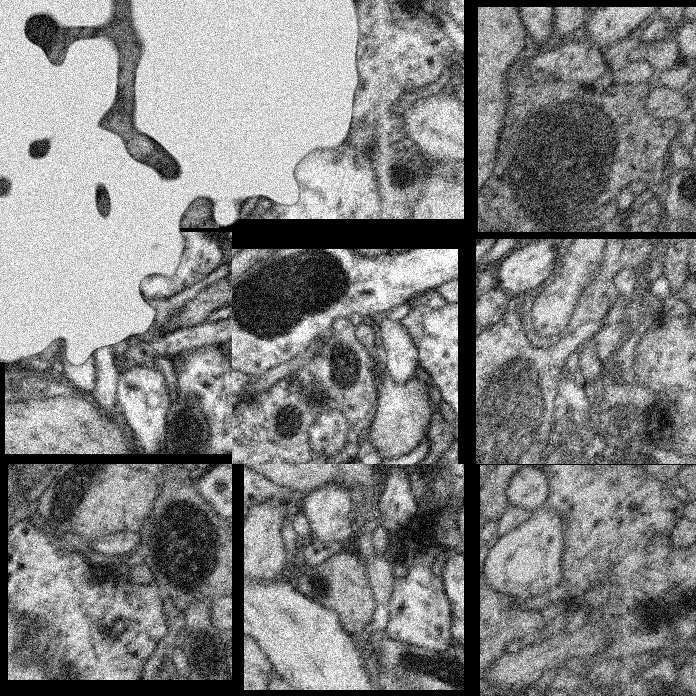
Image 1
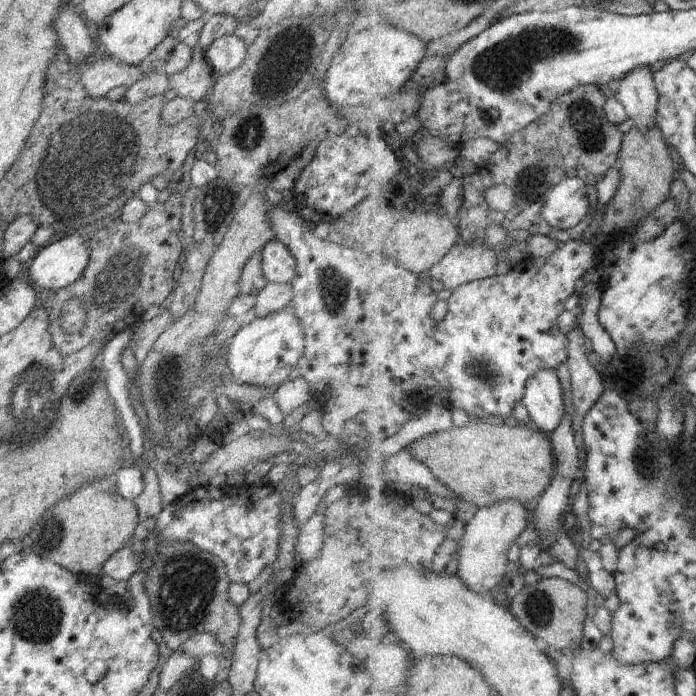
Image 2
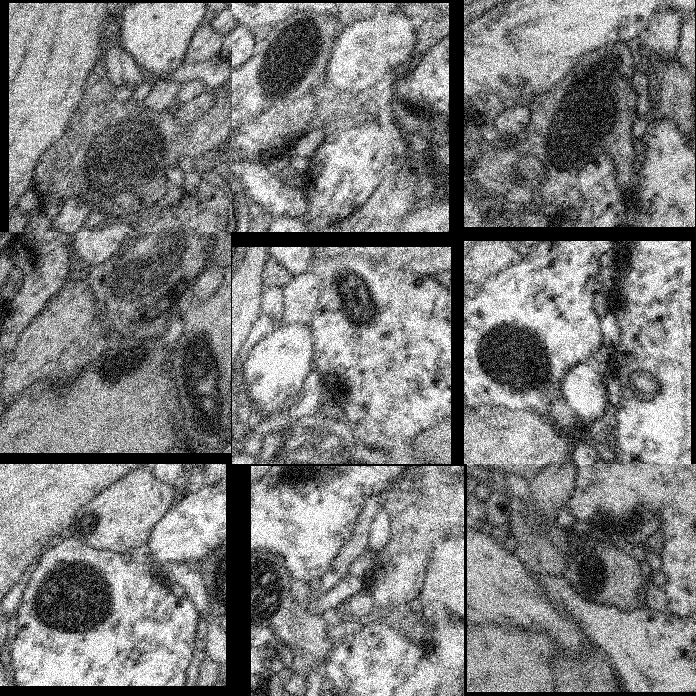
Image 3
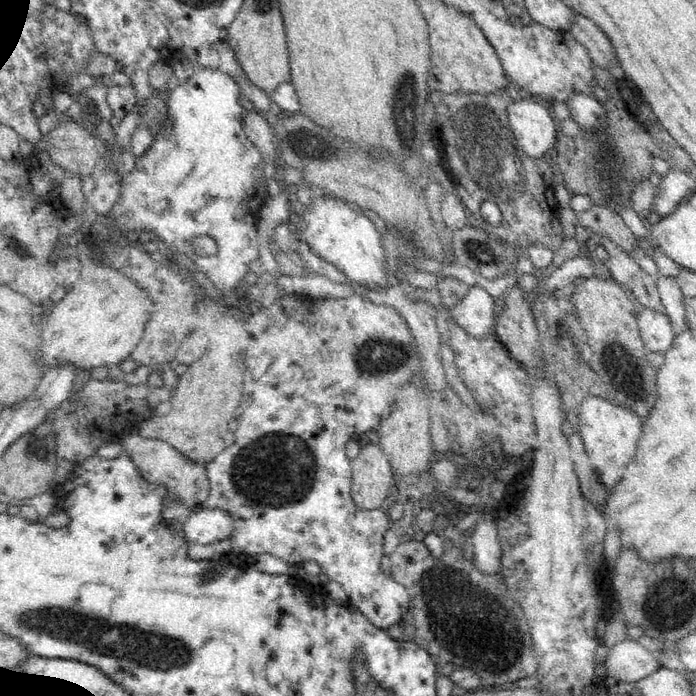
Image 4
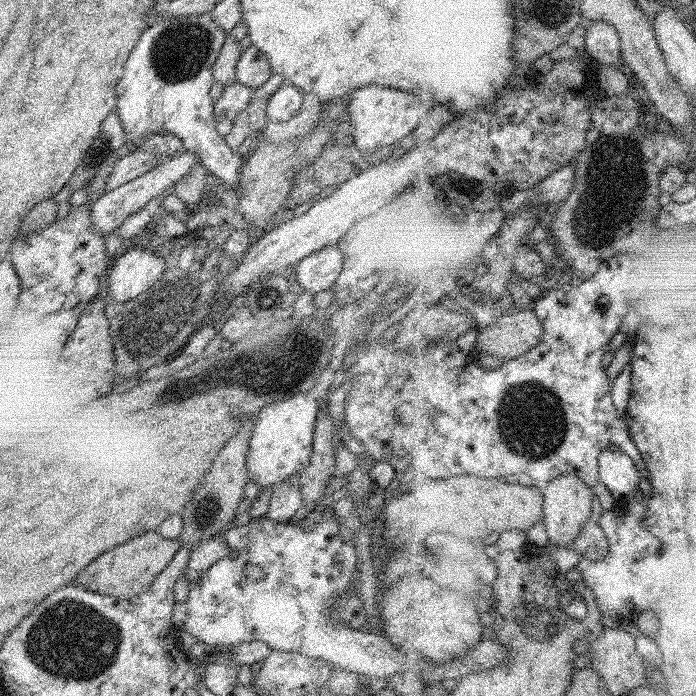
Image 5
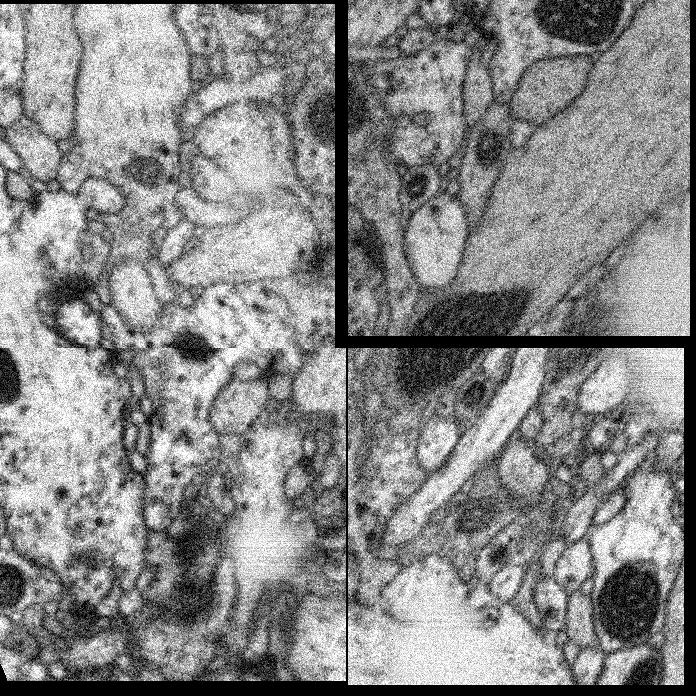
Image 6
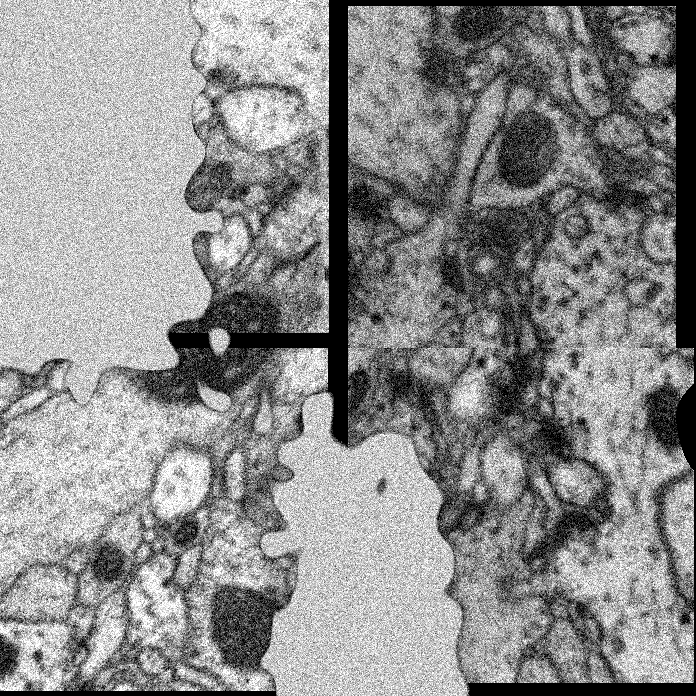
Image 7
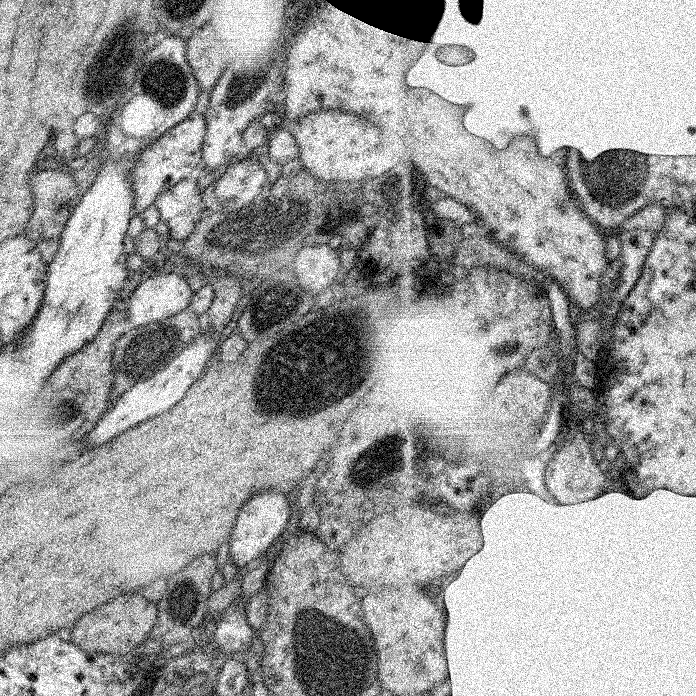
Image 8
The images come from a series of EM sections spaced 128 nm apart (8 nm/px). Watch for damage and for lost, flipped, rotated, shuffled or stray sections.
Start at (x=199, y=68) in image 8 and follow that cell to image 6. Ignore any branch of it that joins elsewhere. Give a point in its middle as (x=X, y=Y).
(x=579, y=630)

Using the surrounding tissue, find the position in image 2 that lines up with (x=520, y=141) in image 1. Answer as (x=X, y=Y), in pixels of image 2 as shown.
(x=42, y=144)

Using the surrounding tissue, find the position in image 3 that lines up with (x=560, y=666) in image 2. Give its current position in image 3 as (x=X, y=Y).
(x=611, y=632)

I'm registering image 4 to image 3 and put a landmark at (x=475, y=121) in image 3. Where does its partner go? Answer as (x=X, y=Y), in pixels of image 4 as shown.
(x=501, y=510)

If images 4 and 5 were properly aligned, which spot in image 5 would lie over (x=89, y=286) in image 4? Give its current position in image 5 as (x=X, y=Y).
(x=414, y=653)

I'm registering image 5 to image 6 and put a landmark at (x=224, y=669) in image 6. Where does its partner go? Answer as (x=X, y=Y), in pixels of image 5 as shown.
(x=599, y=95)

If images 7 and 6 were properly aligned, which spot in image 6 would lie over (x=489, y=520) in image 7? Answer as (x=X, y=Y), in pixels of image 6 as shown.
(x=135, y=263)

